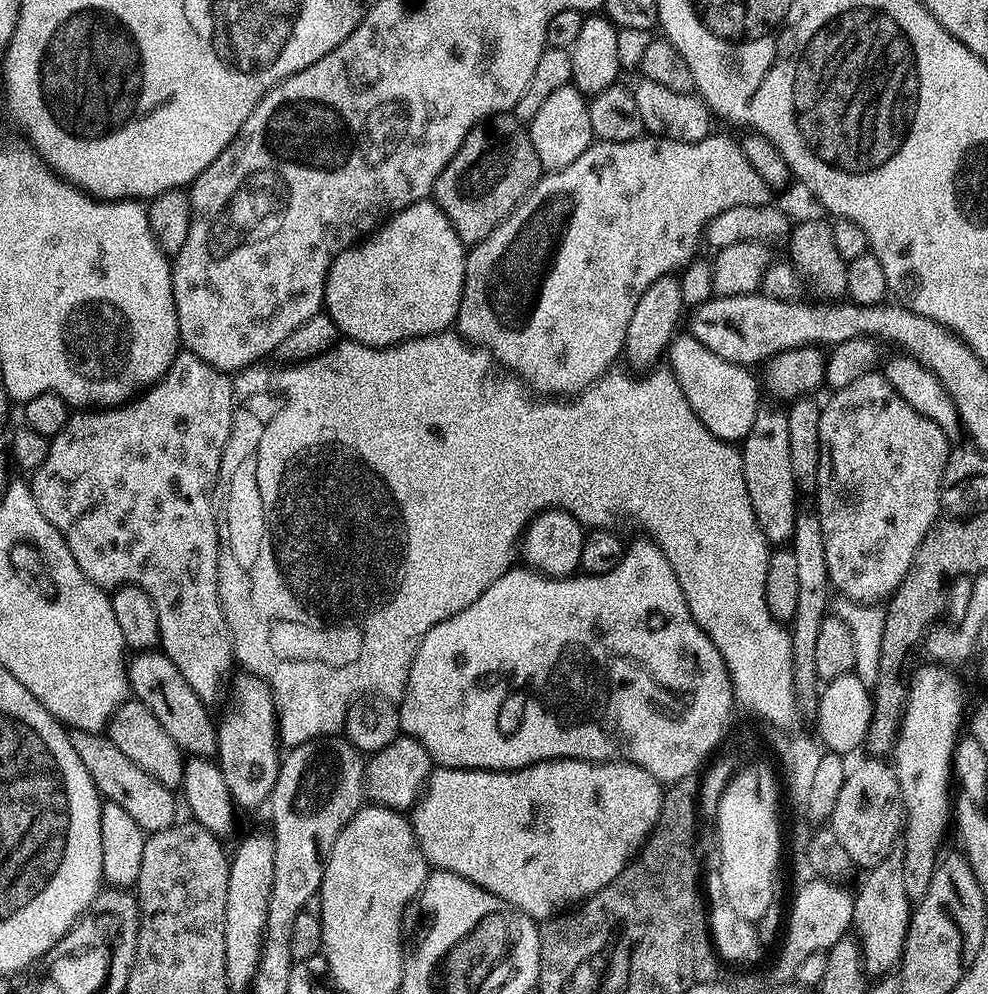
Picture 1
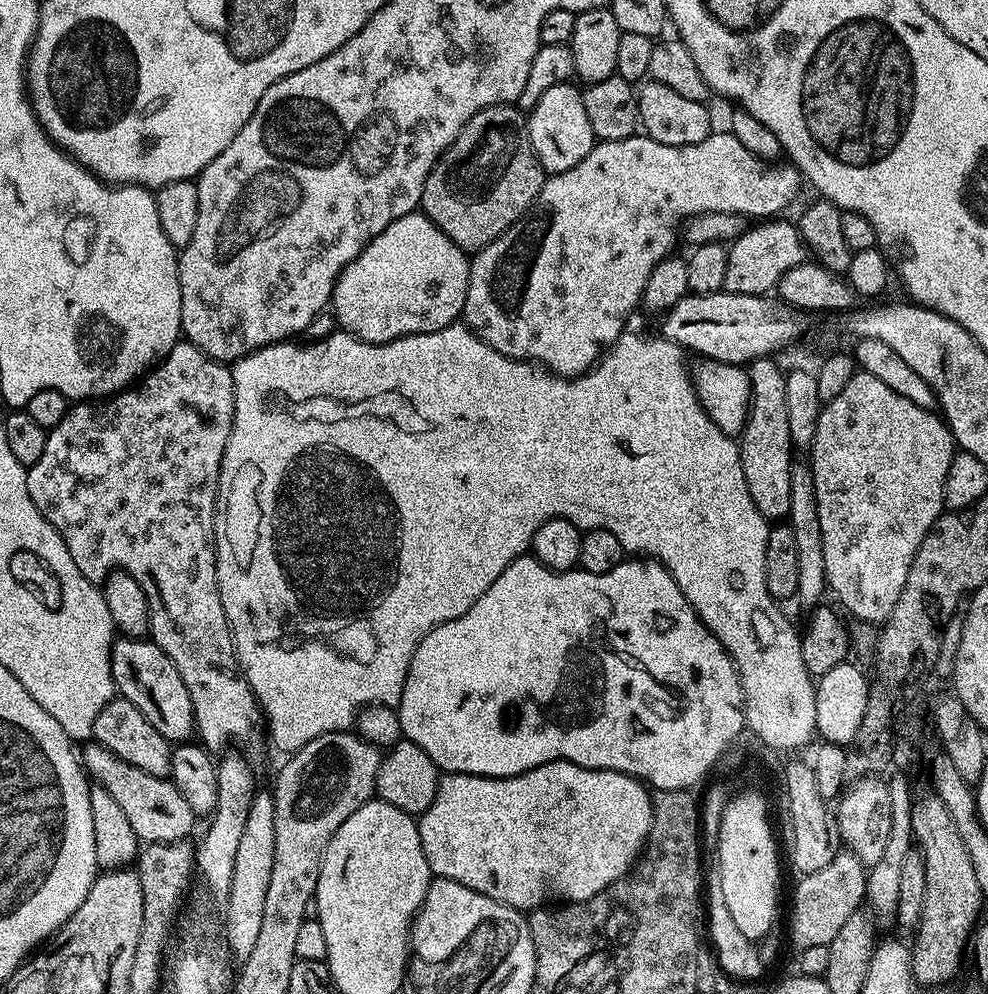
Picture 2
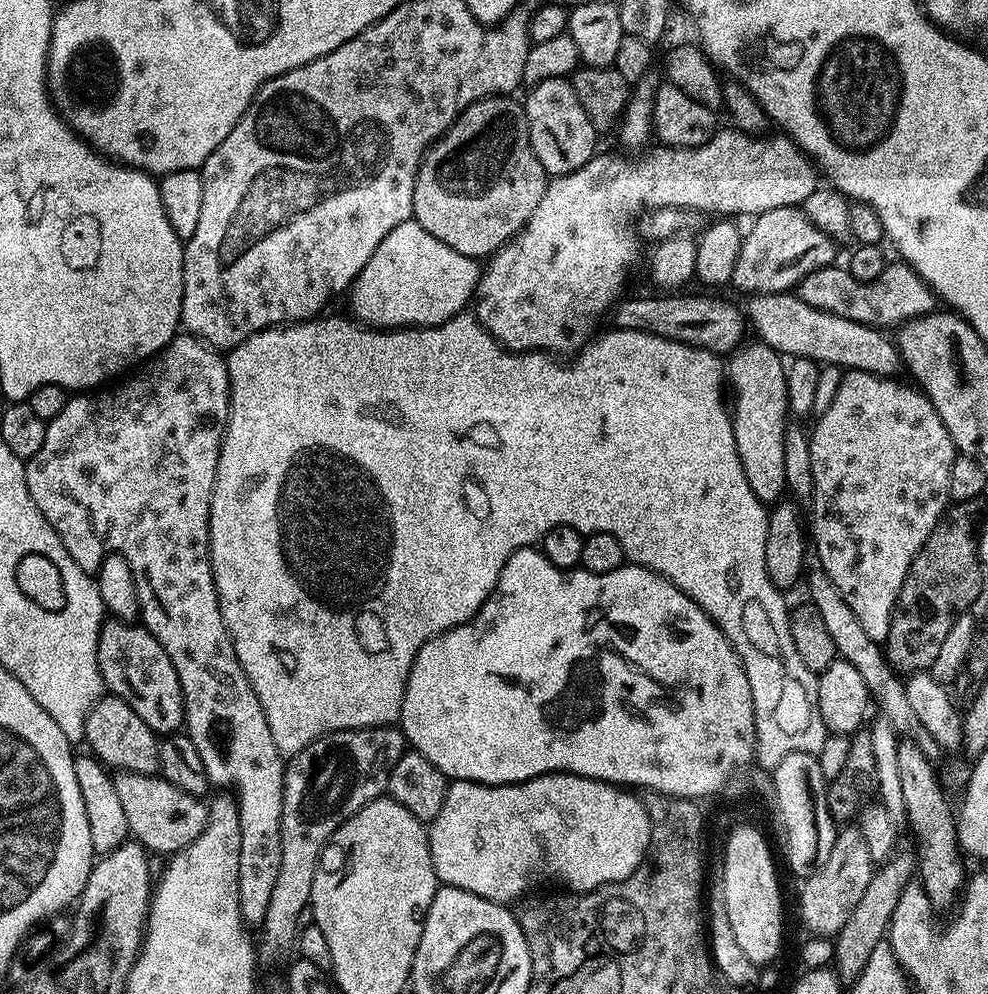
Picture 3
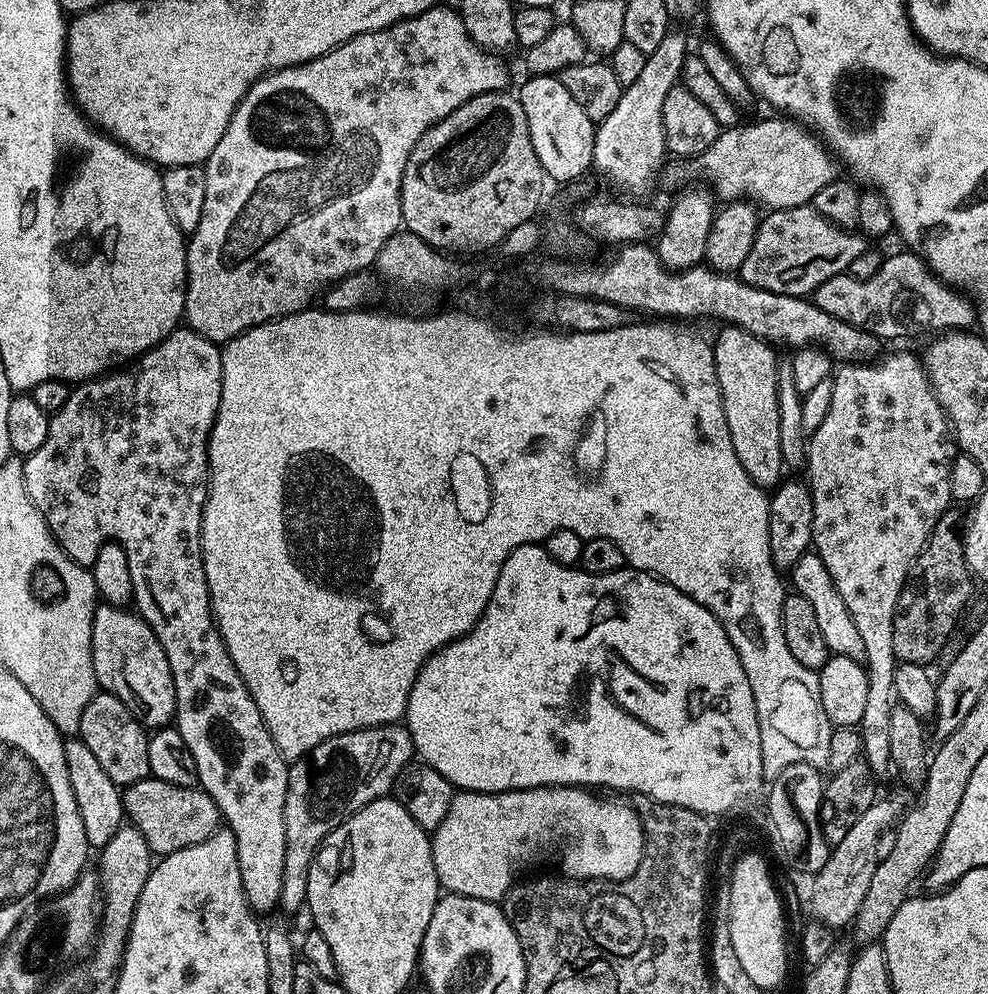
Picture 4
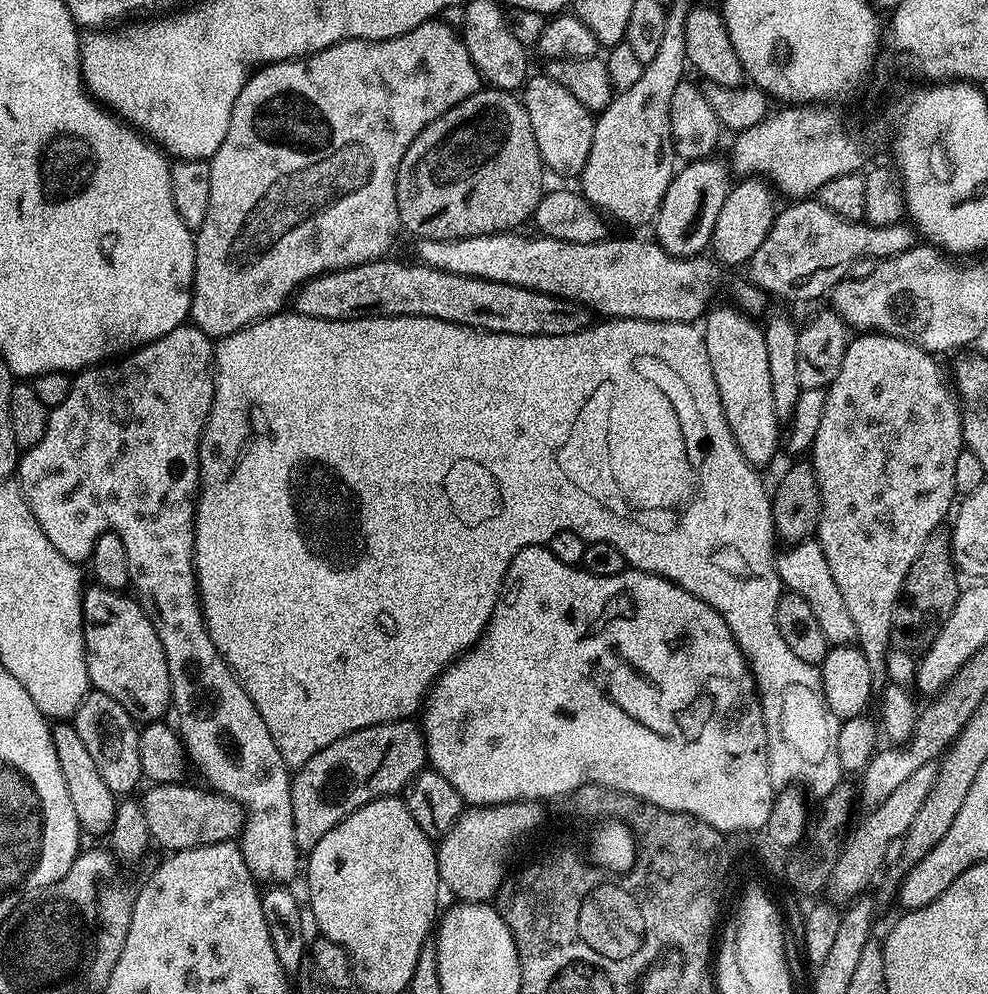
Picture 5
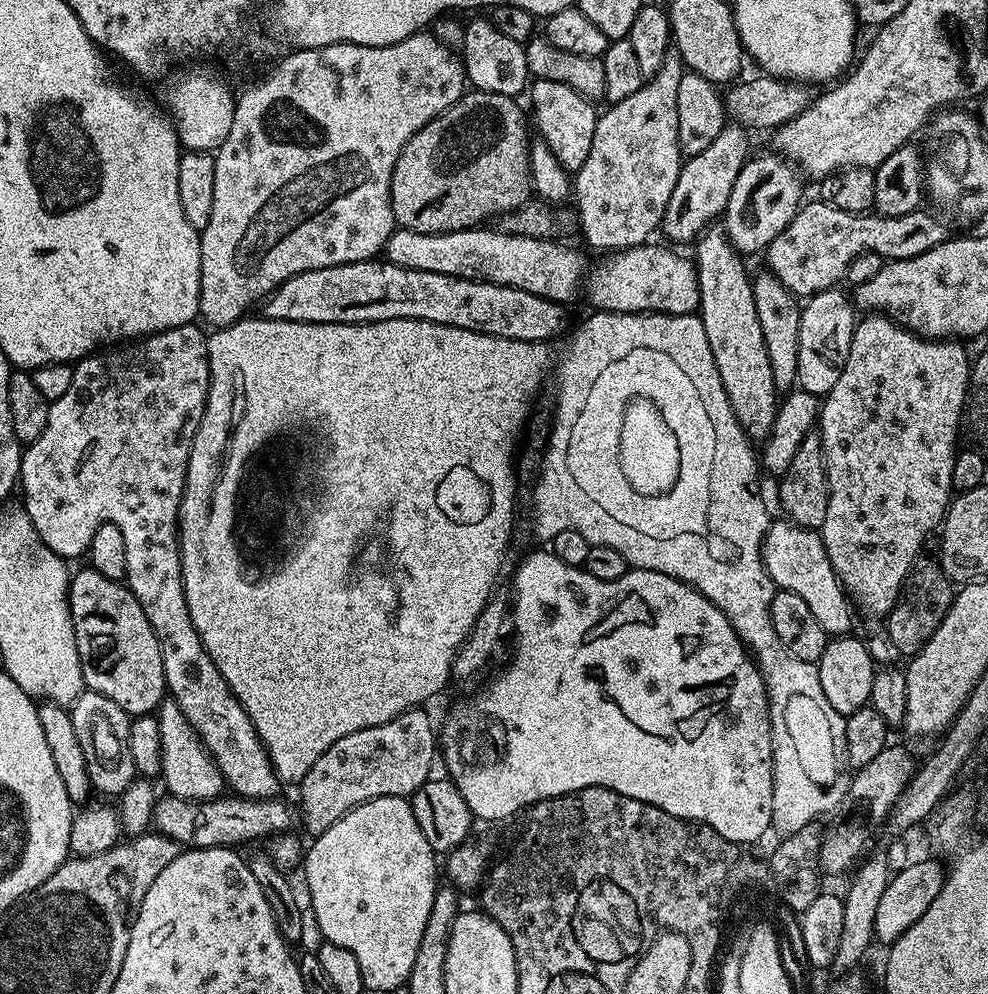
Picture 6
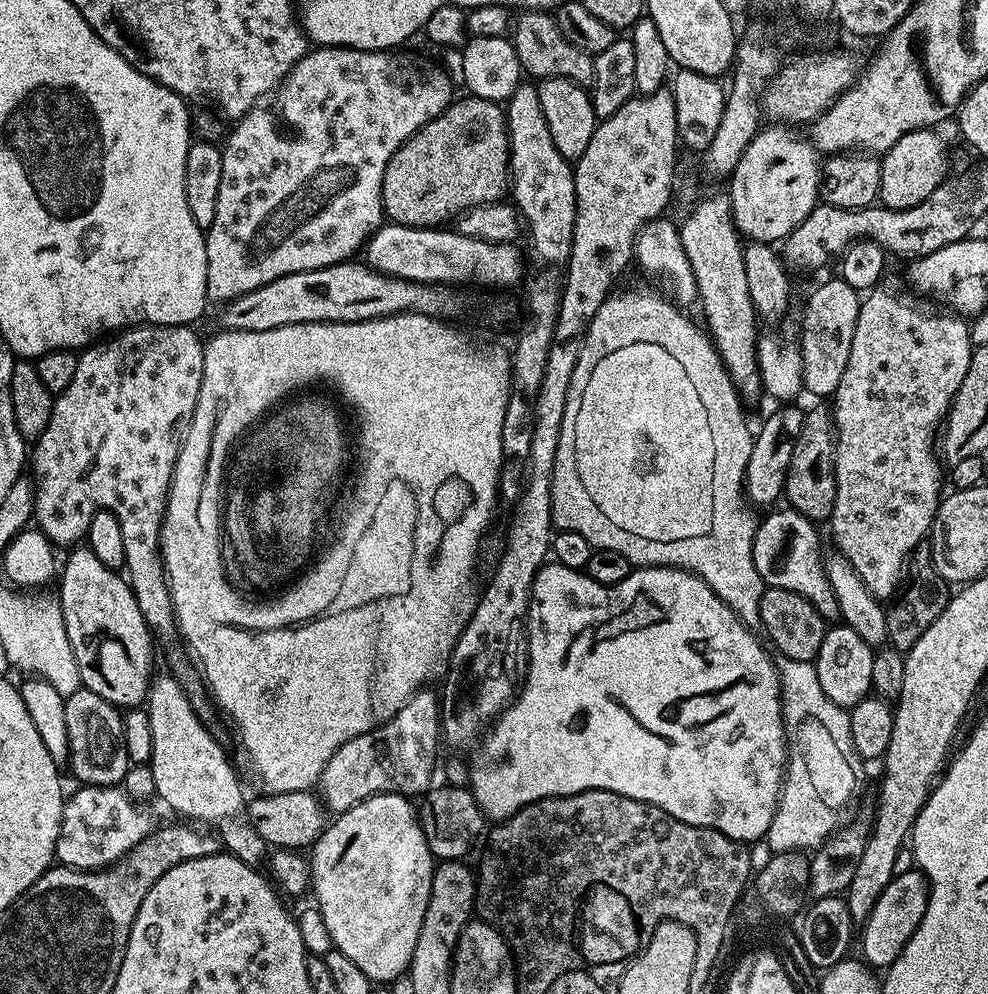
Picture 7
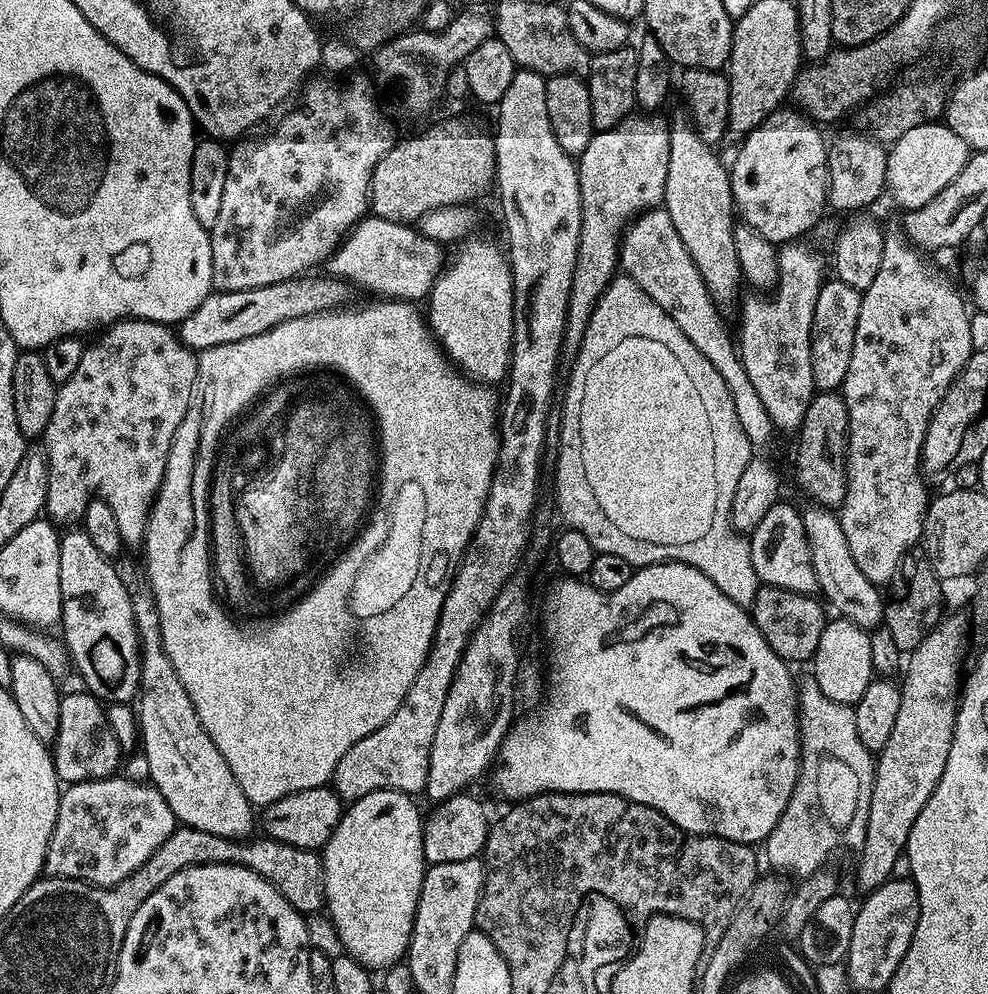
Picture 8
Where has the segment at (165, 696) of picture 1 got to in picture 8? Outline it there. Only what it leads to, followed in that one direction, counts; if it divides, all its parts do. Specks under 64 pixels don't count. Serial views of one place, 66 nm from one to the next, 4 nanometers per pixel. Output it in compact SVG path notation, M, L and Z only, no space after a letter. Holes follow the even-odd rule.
M68 530L61 535L60 538L60 557L58 558L58 578L62 578L62 614L60 615L59 627L64 628L64 636L62 635L62 643L68 650L71 663L74 668L80 671L80 676L84 679L83 687L91 692L97 700L101 702L132 702L137 699L140 691L140 635L136 629L134 622L134 606L132 605L132 596L126 590L126 586L122 586L122 578L116 572L115 563L109 557L102 554L102 550L98 550L98 546L94 546L94 542L90 540L90 534L83 530Z

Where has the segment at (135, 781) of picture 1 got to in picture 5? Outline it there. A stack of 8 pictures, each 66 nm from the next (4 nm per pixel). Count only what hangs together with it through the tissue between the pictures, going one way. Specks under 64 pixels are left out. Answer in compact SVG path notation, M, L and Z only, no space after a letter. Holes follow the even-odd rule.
M181 782L154 784L147 789L149 792L142 796L142 803L153 845L161 844L169 853L174 853L200 848L203 844L235 841L239 837L246 819L243 806L221 792L204 788L191 788L188 782Z

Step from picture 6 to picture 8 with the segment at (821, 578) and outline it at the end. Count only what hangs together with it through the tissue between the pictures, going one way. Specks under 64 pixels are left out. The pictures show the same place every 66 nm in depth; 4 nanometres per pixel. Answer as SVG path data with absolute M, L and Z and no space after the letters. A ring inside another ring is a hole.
M777 502L766 510L762 522L750 534L752 561L761 584L773 584L795 592L809 594L817 591L814 562L810 558L810 546L806 538L806 526L801 509L792 504Z

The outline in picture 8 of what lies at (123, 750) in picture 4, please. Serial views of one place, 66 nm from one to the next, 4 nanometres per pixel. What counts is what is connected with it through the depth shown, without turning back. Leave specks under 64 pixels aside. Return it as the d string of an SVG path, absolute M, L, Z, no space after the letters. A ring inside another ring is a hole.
M65 691L61 695L58 730L54 747L51 749L56 778L65 785L117 775L122 764L122 749L114 730L110 730L108 725L105 705L91 692L79 691Z

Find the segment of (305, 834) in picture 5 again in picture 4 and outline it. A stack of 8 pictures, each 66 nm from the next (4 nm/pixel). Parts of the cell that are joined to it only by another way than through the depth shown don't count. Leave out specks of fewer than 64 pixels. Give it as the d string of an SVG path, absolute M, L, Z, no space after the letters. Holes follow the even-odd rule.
M403 723L380 724L377 728L359 728L346 734L338 734L310 750L299 760L291 761L288 770L286 790L286 866L282 874L282 894L279 907L285 913L295 914L305 907L308 895L308 875L316 852L324 839L346 818L350 818L359 808L370 802L387 797L392 787L397 787L402 773L413 763L414 749L412 736Z

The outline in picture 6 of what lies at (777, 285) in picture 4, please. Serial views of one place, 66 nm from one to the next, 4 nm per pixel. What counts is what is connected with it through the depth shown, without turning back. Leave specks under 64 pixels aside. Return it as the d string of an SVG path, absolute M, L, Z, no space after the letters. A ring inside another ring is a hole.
M819 198L813 200L813 204L801 203L792 221L782 230L782 234L778 234L778 238L774 238L774 242L770 242L770 246L766 249L767 271L774 273L778 282L782 282L782 286L786 286L786 290L790 290L797 298L807 298L816 292L837 287L847 277L850 262L863 252L878 254L886 262L914 258L918 254L926 254L926 250L938 246L946 239L943 222L938 217L924 212L925 210L917 210L901 216L882 216L872 212L838 210L832 204L825 204Z

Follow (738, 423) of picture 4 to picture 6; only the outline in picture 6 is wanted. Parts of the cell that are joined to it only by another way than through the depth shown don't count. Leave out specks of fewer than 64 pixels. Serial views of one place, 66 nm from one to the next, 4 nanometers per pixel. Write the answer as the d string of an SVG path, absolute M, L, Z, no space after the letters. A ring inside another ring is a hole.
M716 226L709 227L704 235L695 241L695 248L694 263L700 287L698 315L706 330L706 339L710 342L710 354L714 354L712 366L718 370L721 389L726 398L730 398L734 418L738 418L748 439L763 442L767 440L774 426L778 393L774 386L774 374L770 374L770 354L766 354L766 338L762 338L762 326L758 326L758 310L754 310L750 272L744 269L745 257L736 251L728 240L728 235Z

